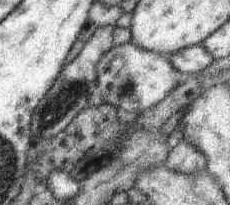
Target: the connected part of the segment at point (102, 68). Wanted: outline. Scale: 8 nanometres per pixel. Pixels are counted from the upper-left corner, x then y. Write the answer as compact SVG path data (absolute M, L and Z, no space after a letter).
M131 41L109 49L105 56L99 59L95 69L97 73L97 89L105 103L121 107L127 113L143 113L149 107L163 101L177 83L185 79L164 56L155 51L145 51L135 47Z

